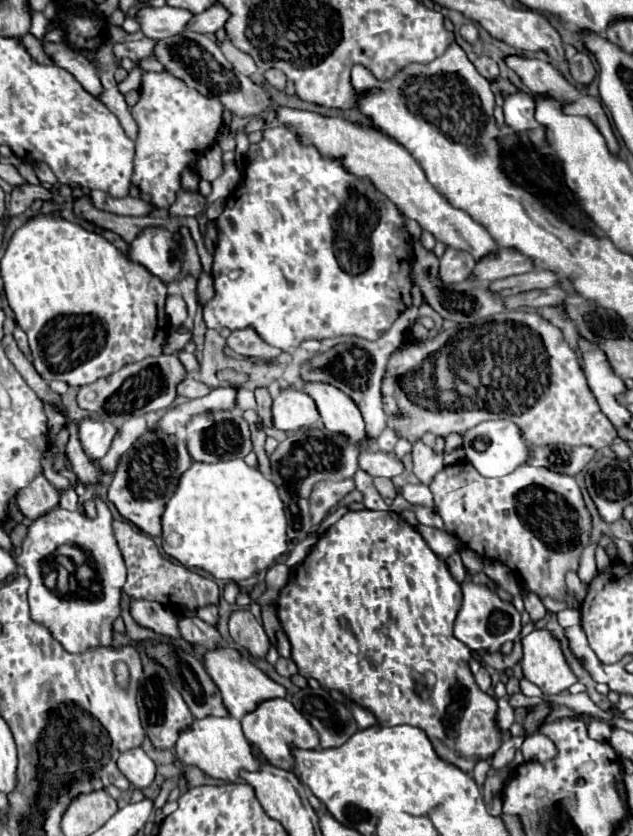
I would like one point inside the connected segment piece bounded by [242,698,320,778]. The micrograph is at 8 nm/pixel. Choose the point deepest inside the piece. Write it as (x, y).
(277, 728)

